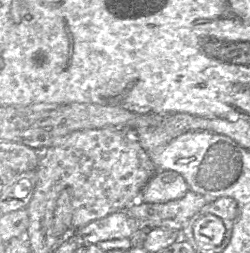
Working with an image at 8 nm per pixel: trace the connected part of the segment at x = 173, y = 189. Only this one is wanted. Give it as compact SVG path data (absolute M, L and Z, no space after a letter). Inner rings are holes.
M157 171L142 188L137 201L144 203L166 203L182 198L188 185L184 178L175 171Z

